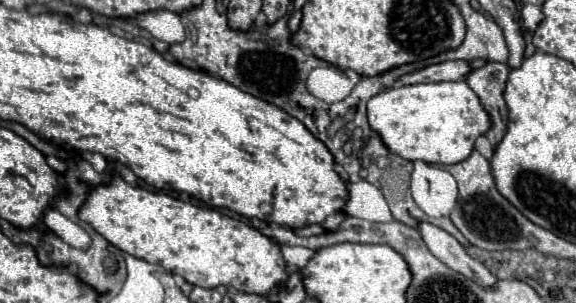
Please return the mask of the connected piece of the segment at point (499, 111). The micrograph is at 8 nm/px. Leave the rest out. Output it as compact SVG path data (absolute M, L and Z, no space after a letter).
M487 62L483 68L473 70L467 76L467 84L473 88L473 92L479 96L481 104L491 116L491 130L485 134L491 142L493 150L503 140L503 134L507 132L507 104L503 98L503 90L507 86L509 78L509 66L501 62Z

